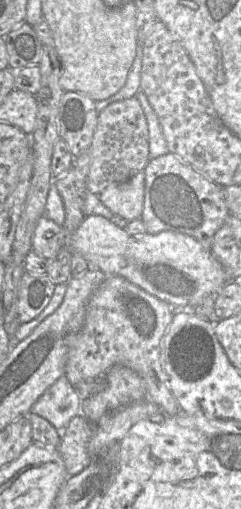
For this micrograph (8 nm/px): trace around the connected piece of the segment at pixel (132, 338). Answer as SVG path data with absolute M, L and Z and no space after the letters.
M107 275L89 300L82 328L74 336L68 338L65 376L72 387L87 379L105 376L115 366L124 366L136 372L144 381L145 400L155 404L169 416L184 413L169 387L167 375L162 367L163 339L173 320L174 313L175 309L169 304L147 293L125 278Z

